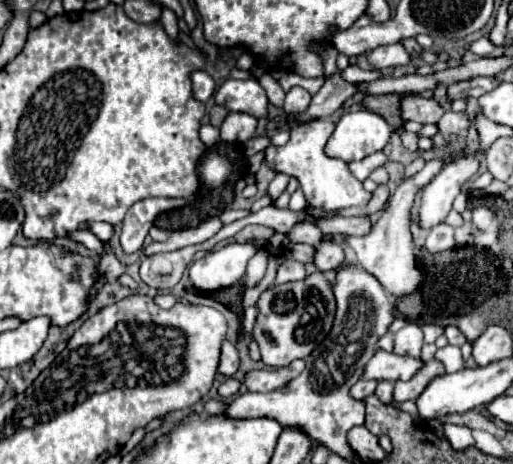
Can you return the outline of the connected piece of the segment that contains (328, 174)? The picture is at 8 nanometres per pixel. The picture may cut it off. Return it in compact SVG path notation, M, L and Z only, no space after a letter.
M311 120L291 130L291 140L285 146L269 146L265 150L265 162L271 170L283 172L299 180L301 190L311 206L367 206L371 194L363 184L349 172L343 160L325 154L325 144L333 134L335 124L331 120Z

